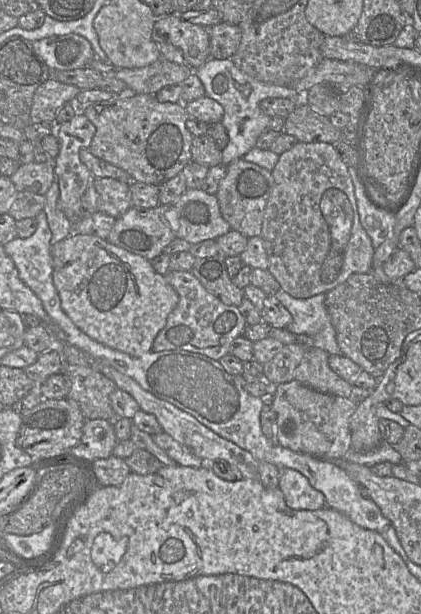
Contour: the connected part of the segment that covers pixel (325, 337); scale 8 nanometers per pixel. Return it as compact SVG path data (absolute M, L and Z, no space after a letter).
M280 288L274 296L292 315L292 323L286 328L289 332L312 337L313 347L322 349L329 355L342 355L325 307L325 293L298 299Z

